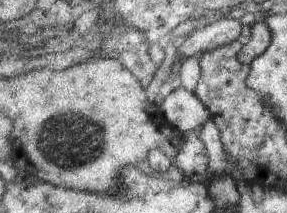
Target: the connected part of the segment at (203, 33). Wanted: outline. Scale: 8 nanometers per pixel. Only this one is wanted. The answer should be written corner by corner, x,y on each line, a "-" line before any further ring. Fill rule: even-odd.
221,17
210,25
193,31
178,48
178,57
201,55
205,51
242,40
243,23
240,19

